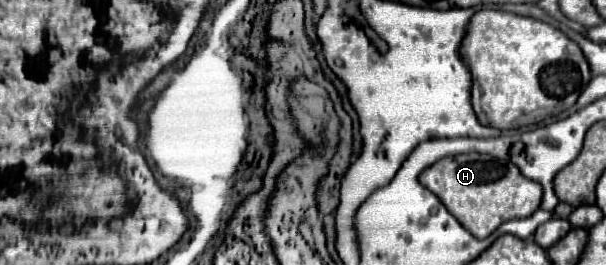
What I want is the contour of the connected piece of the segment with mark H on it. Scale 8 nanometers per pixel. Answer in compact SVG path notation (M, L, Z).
M458 154L446 156L434 162L420 174L420 184L434 192L448 212L468 230L474 238L490 236L500 224L530 216L540 208L542 188L538 182L532 182L520 174L520 170L510 160L490 158L486 154Z

